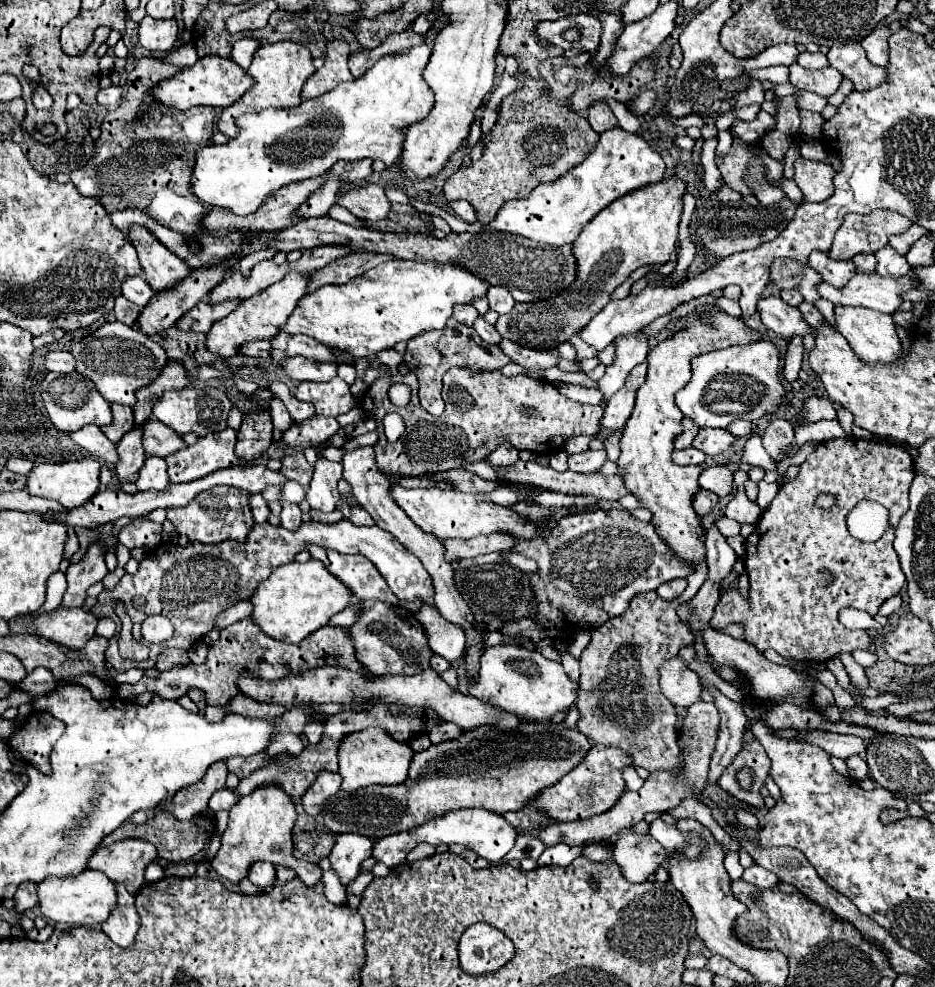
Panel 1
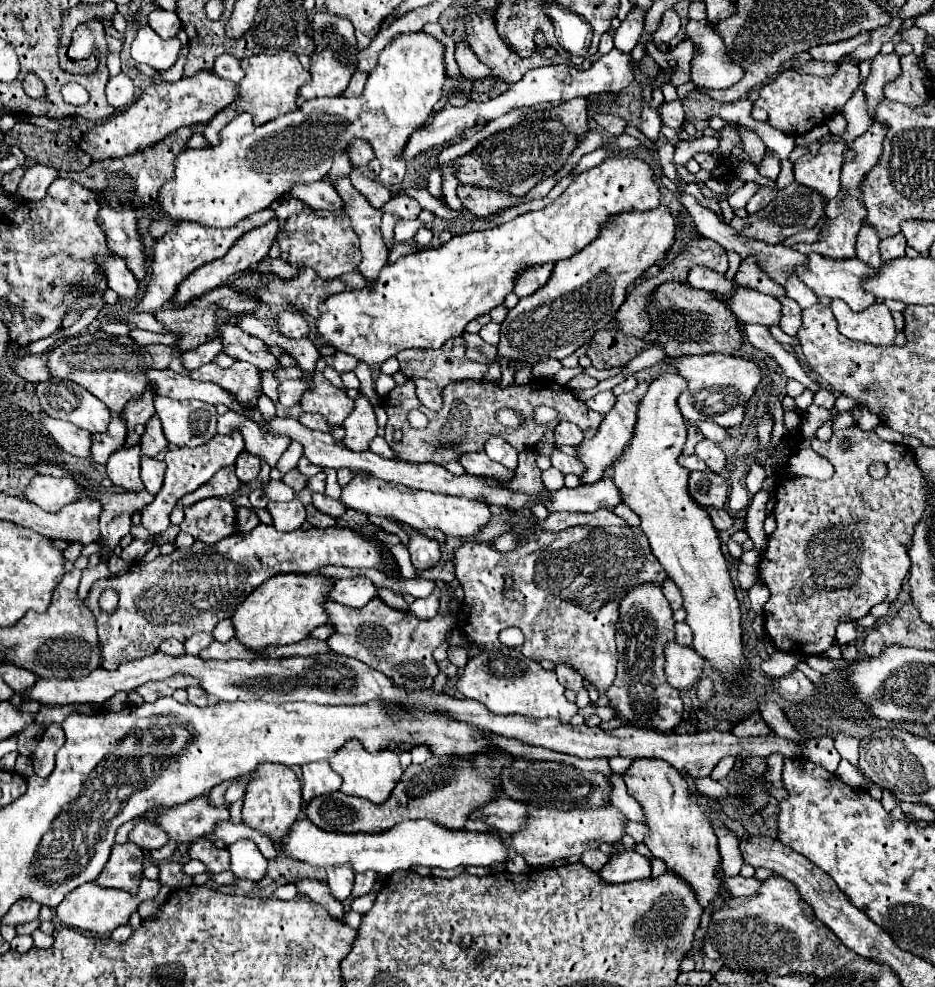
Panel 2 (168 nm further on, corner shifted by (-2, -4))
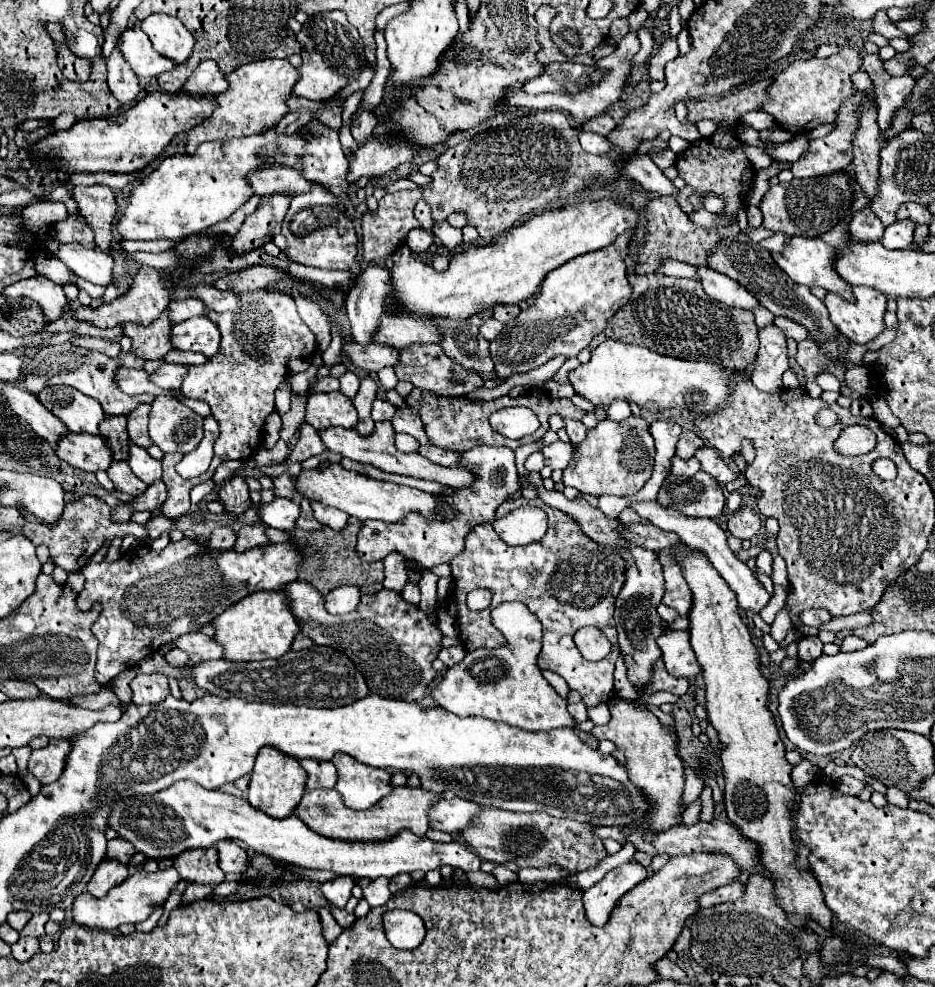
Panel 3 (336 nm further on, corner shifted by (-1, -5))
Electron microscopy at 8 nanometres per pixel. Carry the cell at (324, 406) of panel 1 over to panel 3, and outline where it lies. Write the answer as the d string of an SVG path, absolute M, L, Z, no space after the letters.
M314 392L308 396L306 422L316 430L326 430L332 426L354 428L358 422L356 408L342 392Z

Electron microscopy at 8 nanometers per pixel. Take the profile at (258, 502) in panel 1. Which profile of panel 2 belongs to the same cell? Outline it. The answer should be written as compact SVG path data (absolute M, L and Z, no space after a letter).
M241 507L237 511L237 519L239 519L239 531L251 531L253 527L259 525L259 517L251 507Z

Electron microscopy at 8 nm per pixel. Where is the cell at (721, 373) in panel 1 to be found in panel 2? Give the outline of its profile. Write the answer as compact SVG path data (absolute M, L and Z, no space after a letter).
M693 355L675 359L677 373L687 377L689 387L679 397L679 409L689 421L715 421L717 425L739 425L745 419L747 403L763 379L761 367L733 355Z

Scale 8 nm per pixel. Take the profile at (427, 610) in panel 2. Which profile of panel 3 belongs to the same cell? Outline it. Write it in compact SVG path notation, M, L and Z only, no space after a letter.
M406 582L404 590L402 590L402 596L404 596L404 600L408 600L410 604L418 606L418 598L420 598L420 588L418 588L418 586L414 584L414 582Z

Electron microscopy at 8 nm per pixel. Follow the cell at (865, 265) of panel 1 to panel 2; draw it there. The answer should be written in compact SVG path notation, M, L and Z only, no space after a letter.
M863 227L857 235L857 259L871 265L873 269L879 269L883 265L879 257L879 239L873 227Z

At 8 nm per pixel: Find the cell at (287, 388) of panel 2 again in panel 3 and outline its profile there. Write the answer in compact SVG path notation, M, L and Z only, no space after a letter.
M322 378L322 380L316 380L314 382L314 392L332 392L332 390L338 390L338 378Z

